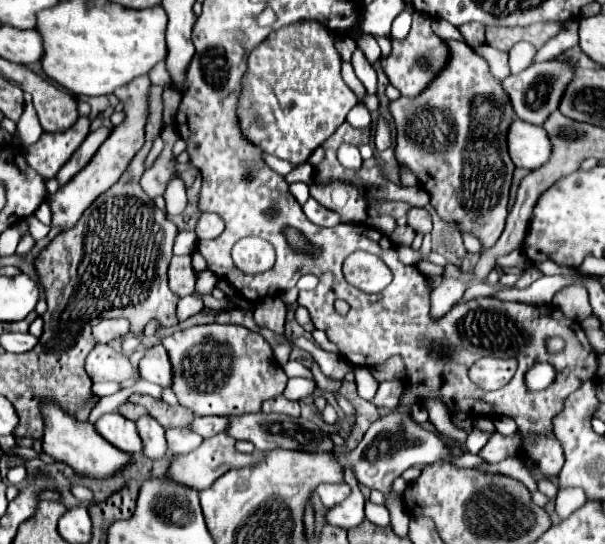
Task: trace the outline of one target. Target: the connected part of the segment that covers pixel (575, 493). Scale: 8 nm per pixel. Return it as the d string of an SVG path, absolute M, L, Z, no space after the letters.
M571 488L567 492L559 492L555 498L555 510L559 514L561 520L569 518L579 506L583 506L587 502L585 492L581 488Z

